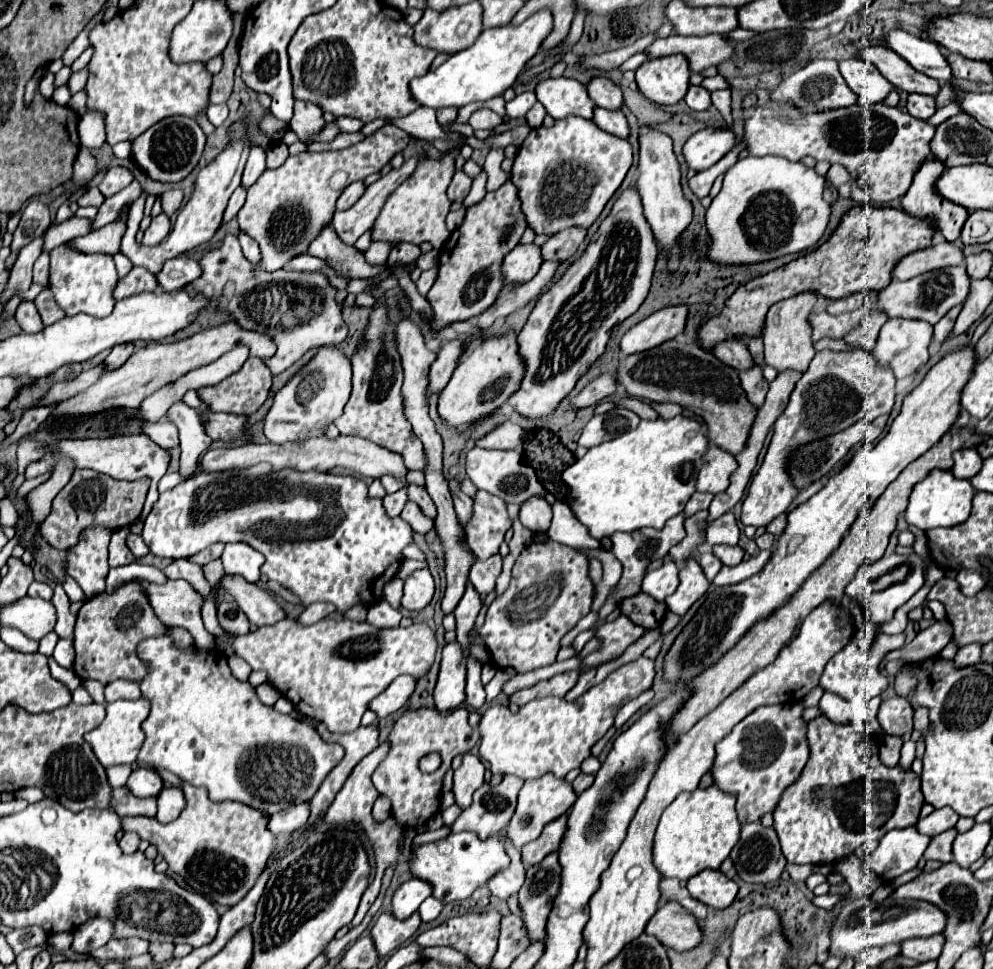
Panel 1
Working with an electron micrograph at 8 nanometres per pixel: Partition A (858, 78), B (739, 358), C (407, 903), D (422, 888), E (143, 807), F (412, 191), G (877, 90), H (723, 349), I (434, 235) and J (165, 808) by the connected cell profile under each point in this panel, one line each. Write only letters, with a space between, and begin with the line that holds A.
A G
B H
C D
E
F I
J

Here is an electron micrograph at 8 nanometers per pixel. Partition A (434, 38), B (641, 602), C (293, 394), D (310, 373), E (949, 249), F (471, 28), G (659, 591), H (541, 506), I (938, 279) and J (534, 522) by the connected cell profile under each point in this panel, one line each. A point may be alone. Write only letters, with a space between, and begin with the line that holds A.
A F
B
C D
E
G
H J
I

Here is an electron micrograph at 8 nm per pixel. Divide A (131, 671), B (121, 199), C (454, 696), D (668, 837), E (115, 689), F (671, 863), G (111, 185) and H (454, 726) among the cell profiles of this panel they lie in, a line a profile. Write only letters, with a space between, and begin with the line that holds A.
A
B
C
D F
E
G
H

